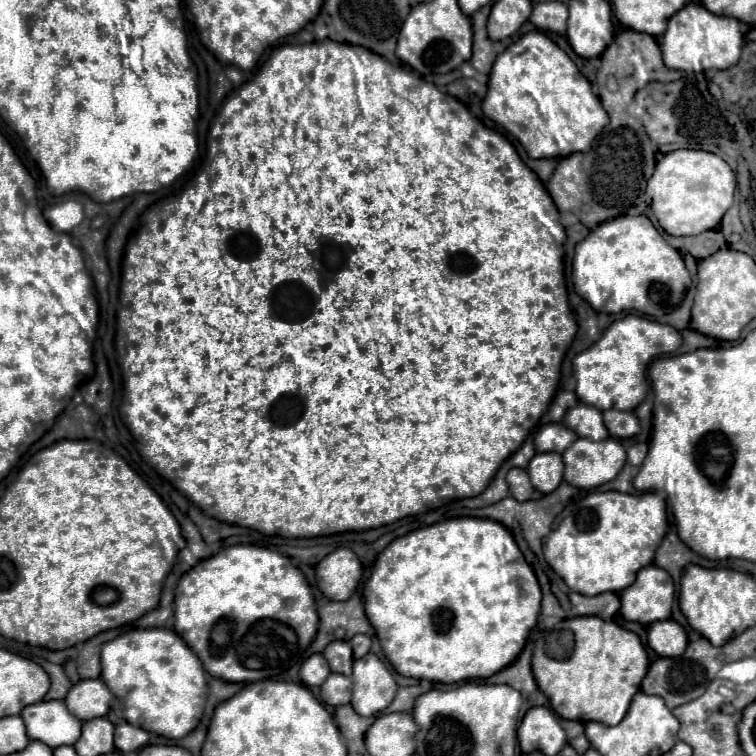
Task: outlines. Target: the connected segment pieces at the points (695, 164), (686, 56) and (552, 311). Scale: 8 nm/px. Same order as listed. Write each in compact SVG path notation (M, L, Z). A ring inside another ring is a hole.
M678 149L672 153L658 153L656 171L648 181L652 195L652 211L660 227L674 235L698 235L720 227L724 213L730 209L736 191L736 175L730 165L714 153L696 149Z
M688 3L676 15L670 17L668 29L662 35L664 63L670 69L682 71L704 71L704 69L728 69L738 63L742 53L744 37L740 31L740 21L734 17L714 15L702 5Z
M330 39L304 45L282 45L274 49L266 63L260 67L260 71L254 75L254 79L236 87L236 97L227 97L222 107L212 113L212 121L202 121L202 115L196 117L196 145L200 145L200 153L192 163L195 177L193 183L185 188L182 194L151 205L141 215L136 227L137 233L135 230L134 236L129 237L129 242L135 237L136 239L128 243L124 253L117 329L120 327L126 333L128 353L124 353L122 361L124 396L121 413L132 437L144 445L144 461L162 477L166 477L206 515L224 523L262 531L264 535L280 537L322 537L344 531L376 529L408 515L418 515L428 509L434 509L438 505L432 503L444 497L462 499L480 495L495 476L502 461L508 459L539 426L544 411L548 409L558 389L562 357L572 343L572 337L576 335L576 321L570 311L564 282L563 243L566 233L560 223L560 213L536 173L522 163L514 145L504 135L498 135L498 132L472 117L472 113L460 101L456 101L456 97L438 91L436 85L412 75L412 72L401 65L386 61L384 57L372 53L366 47L338 43Z

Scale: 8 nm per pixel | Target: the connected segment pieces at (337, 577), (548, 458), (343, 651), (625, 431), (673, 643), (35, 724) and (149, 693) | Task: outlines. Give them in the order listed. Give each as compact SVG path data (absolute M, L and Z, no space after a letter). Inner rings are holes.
M338 547L316 565L320 591L332 601L346 601L358 587L362 565L356 553L348 547Z
M536 453L528 465L528 475L532 477L532 485L540 493L552 493L564 473L564 461L560 453Z
M332 641L324 649L324 657L334 673L344 673L346 677L352 675L352 647L348 641Z
M608 409L602 413L604 423L614 439L624 439L624 437L634 437L640 433L638 417L632 411L620 411L620 409Z
M674 619L656 621L648 629L648 645L662 657L678 657L686 649L686 631Z
M40 701L24 707L20 715L24 717L28 737L44 741L52 749L74 745L80 737L82 721L68 713L64 701Z
M166 627L130 629L102 645L102 681L112 689L116 715L152 733L180 739L202 719L208 685L204 667L184 639Z

